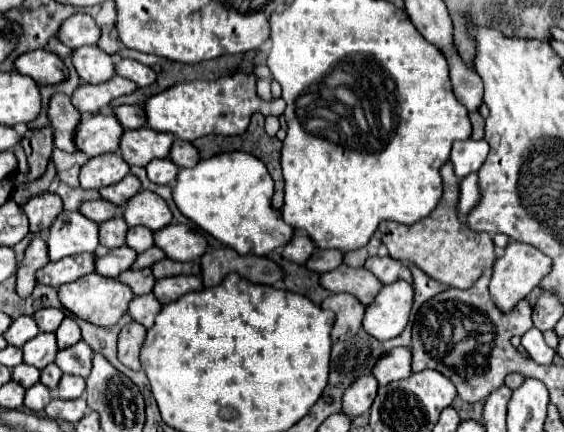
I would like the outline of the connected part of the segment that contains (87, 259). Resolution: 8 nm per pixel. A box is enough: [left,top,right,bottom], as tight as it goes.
[37,253,95,287]

